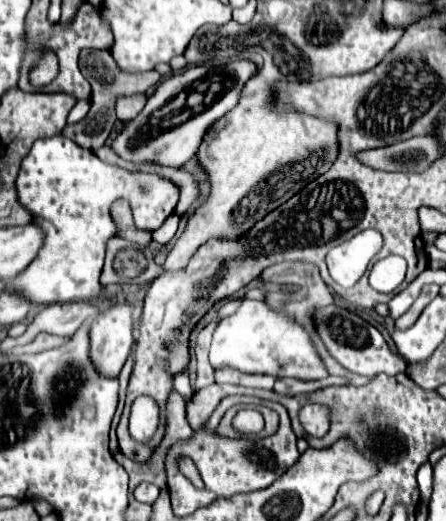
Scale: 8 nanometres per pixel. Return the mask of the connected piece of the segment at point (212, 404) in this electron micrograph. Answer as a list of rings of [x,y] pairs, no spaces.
[[[218,383],[196,391],[192,397],[192,403],[188,405],[188,417],[190,417],[192,427],[200,431],[200,427],[210,419],[220,399],[224,399],[226,395],[234,395],[234,393],[238,393],[236,385],[218,385]]]

